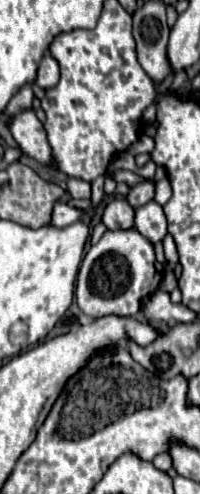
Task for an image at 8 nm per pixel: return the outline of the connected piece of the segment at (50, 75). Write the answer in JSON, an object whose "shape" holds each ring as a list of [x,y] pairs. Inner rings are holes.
{"shape":[[[46,52],[44,58],[42,58],[42,62],[40,62],[40,66],[38,66],[38,74],[36,74],[34,84],[40,86],[40,88],[44,88],[44,90],[48,90],[48,88],[52,88],[58,82],[58,78],[60,78],[58,62]]]}

